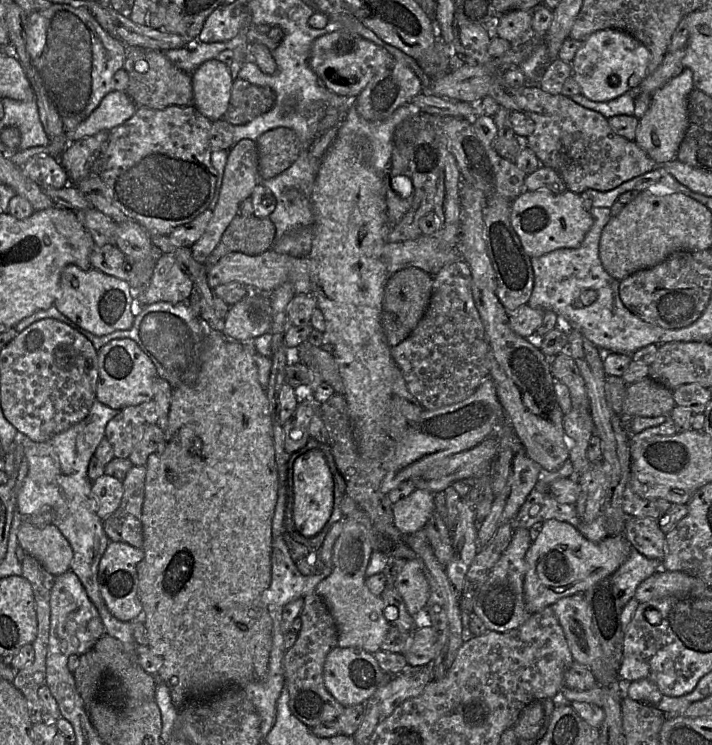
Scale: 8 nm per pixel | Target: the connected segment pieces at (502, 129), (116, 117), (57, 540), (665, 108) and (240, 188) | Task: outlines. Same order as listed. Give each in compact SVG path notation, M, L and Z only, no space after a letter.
M500 106L493 115L497 127L497 135L492 146L504 159L515 161L523 142L513 131L510 113L509 109Z
M114 89L83 122L66 132L66 139L68 143L73 143L101 130L111 131L128 120L136 109L137 105L126 92Z
M22 522L17 536L24 552L36 558L53 576L70 570L73 551L55 525L38 528Z
M684 68L678 76L652 93L650 106L639 119L635 141L657 163L677 158L688 128L688 101L693 89L693 72Z
M241 139L233 145L227 154L227 161L222 176L222 186L218 202L212 210L212 218L206 231L200 239L191 246L192 256L198 263L205 263L221 240L221 237L233 220L238 215L241 202L249 198L255 186L259 183L258 152L256 142L250 139Z

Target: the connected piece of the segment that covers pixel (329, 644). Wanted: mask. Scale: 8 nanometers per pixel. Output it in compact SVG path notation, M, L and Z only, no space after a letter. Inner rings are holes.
M315 592L304 598L300 618L302 626L295 644L284 653L283 670L290 710L302 723L312 728L320 723L337 720L345 709L327 691L323 679L326 657L338 646L338 630L327 605Z

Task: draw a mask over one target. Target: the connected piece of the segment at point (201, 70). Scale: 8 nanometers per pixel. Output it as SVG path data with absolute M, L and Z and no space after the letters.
M210 59L199 65L191 76L193 105L211 121L223 118L233 84L229 66L217 59Z

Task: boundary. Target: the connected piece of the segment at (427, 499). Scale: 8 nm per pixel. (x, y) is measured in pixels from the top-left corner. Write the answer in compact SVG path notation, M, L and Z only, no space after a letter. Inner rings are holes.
M415 489L410 495L392 505L393 524L402 534L424 529L435 511L434 493Z

